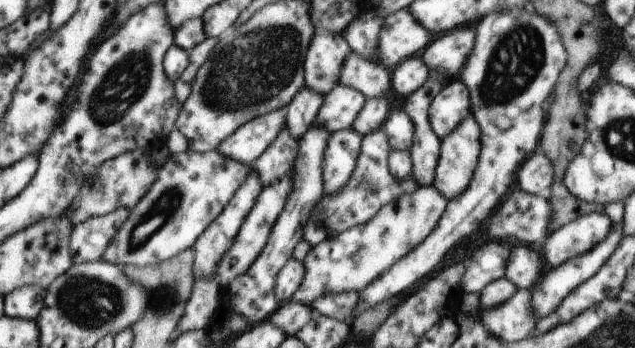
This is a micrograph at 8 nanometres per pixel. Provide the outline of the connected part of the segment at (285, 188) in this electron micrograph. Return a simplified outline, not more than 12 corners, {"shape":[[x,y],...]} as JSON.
{"shape":[[291,175],[264,186],[225,253],[216,281],[246,273],[292,191]]}

